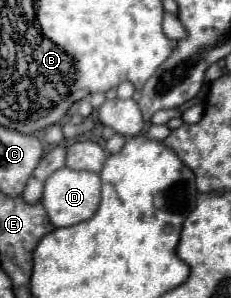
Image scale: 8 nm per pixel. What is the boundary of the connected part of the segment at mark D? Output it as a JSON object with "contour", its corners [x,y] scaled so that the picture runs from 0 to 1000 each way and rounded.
{"contour":[[[264,564],[195,611],[195,644],[186,644],[177,678],[186,678],[186,691],[212,718],[221,752],[247,758],[247,765],[281,765],[281,758],[316,758],[316,752],[342,752],[359,738],[385,738],[411,718],[411,705],[429,698],[429,678],[437,678],[429,584]]]}

